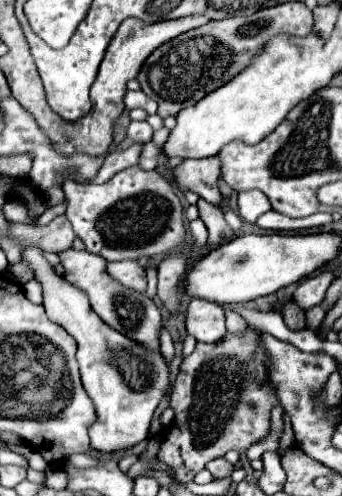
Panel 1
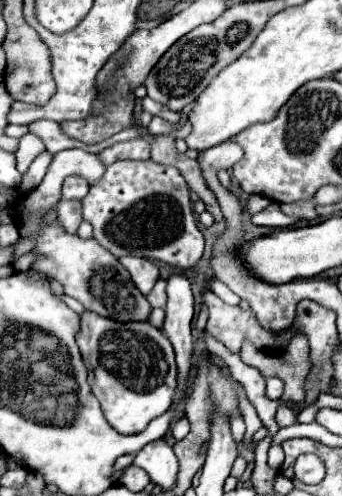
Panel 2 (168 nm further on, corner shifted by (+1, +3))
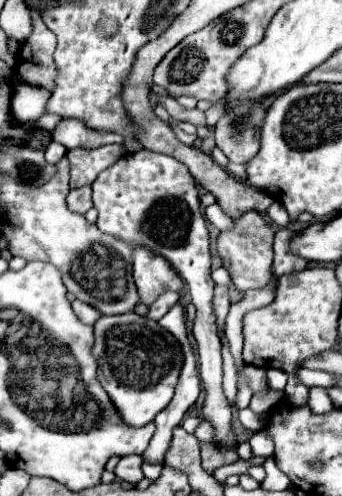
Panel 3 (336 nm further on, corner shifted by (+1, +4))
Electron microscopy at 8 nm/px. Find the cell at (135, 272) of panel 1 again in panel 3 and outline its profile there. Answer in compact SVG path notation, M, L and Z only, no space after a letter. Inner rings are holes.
M148 248L134 250L134 282L140 302L150 306L164 292L182 292L184 282L172 266Z

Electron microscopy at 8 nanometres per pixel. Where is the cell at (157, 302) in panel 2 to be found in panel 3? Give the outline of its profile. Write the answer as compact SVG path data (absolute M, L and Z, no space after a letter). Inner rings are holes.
M166 292L164 296L160 296L160 298L148 308L148 314L146 314L146 316L148 316L150 320L160 320L160 318L172 308L172 304L178 302L178 298L180 298L180 296L178 296L176 292Z

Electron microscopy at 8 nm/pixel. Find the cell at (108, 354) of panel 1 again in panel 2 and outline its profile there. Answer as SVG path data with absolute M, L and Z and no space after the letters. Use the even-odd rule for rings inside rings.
M84 311L76 343L84 365L88 367L88 385L100 401L106 421L122 435L140 433L158 415L172 405L176 389L176 361L170 341L162 331L146 323L118 323Z

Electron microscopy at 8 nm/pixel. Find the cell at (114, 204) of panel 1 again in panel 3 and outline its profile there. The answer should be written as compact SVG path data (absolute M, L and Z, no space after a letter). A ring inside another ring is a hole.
M140 150L136 154L122 156L116 164L106 168L92 184L94 208L98 210L98 228L106 234L118 236L134 246L150 248L154 254L164 256L172 268L186 280L192 304L196 306L194 338L198 342L200 378L206 390L206 402L202 416L210 420L216 430L214 444L220 448L236 448L238 438L230 428L232 406L222 392L222 356L220 338L216 326L216 314L212 308L214 280L210 276L210 236L206 220L200 210L200 196L194 176L188 168L176 162L172 156Z

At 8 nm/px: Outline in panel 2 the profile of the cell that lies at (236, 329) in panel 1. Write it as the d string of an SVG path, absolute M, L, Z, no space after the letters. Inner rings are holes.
M297 333L291 339L284 353L280 353L280 357L278 357L278 355L276 355L276 357L270 357L268 353L260 353L258 349L252 347L250 341L244 341L244 343L242 343L240 357L242 357L244 363L256 367L264 377L270 377L270 375L280 377L280 379L284 381L284 385L286 385L286 389L284 389L284 393L282 393L282 397L280 397L282 404L278 407L275 415L276 423L278 423L280 428L297 423L297 417L282 417L284 412L283 408L287 407L285 404L286 401L304 401L304 379L306 379L306 371L310 371L309 351L308 340L302 333Z

